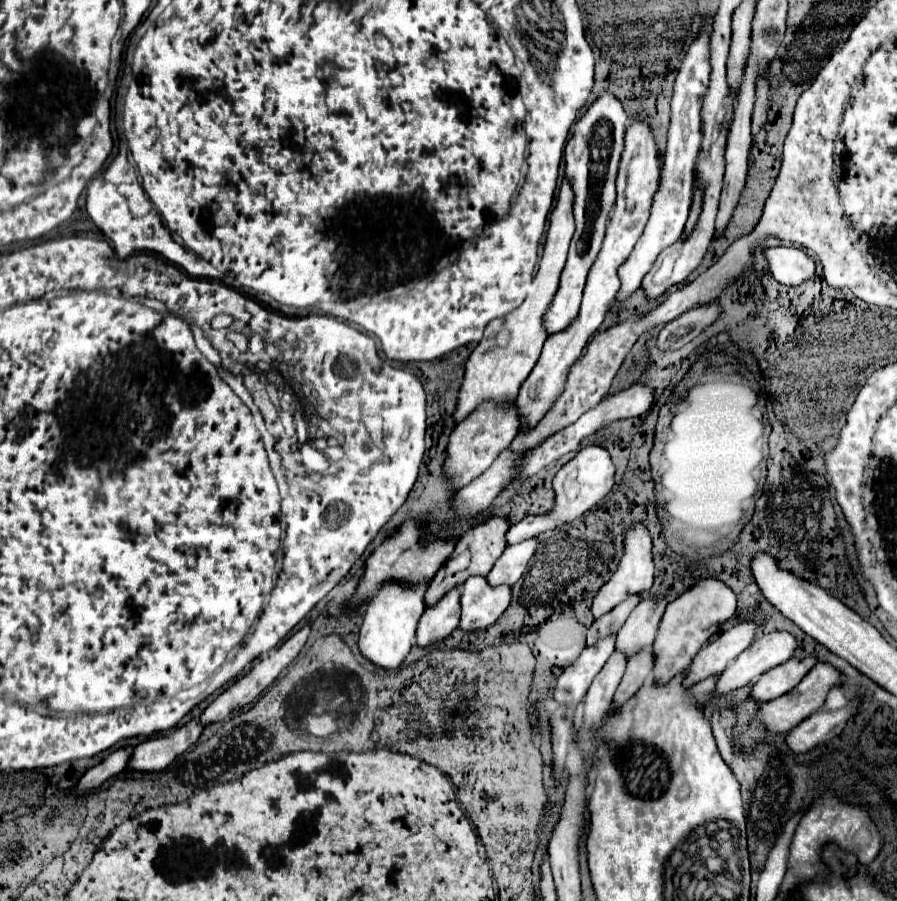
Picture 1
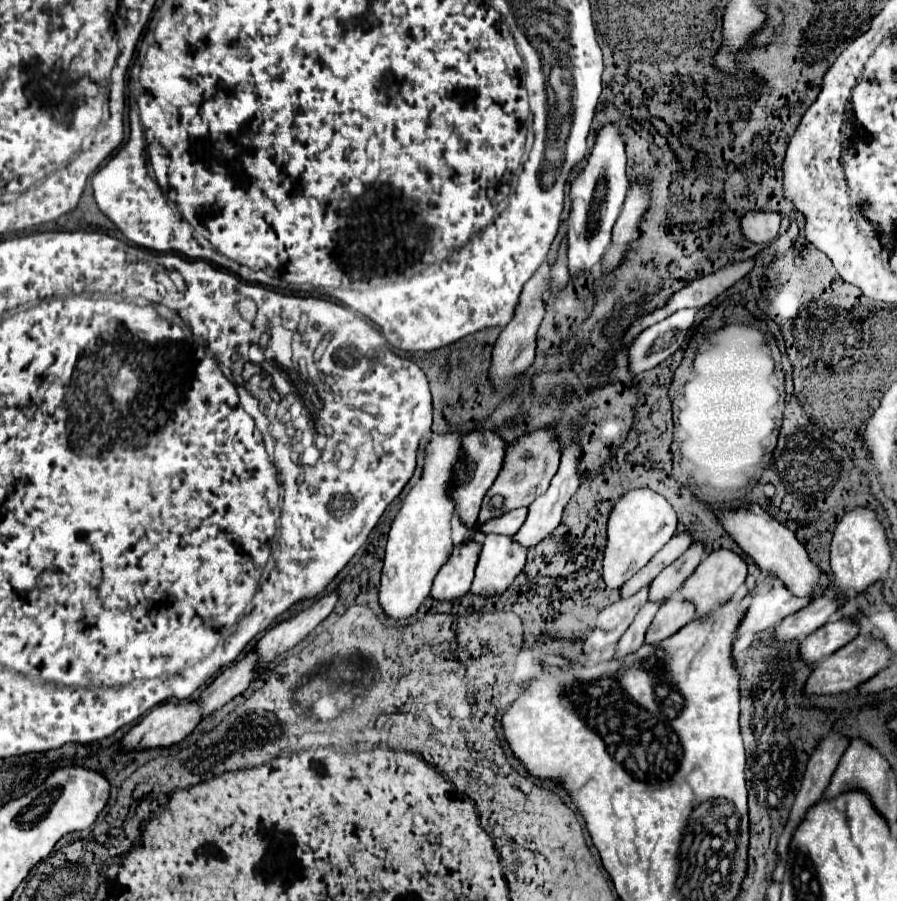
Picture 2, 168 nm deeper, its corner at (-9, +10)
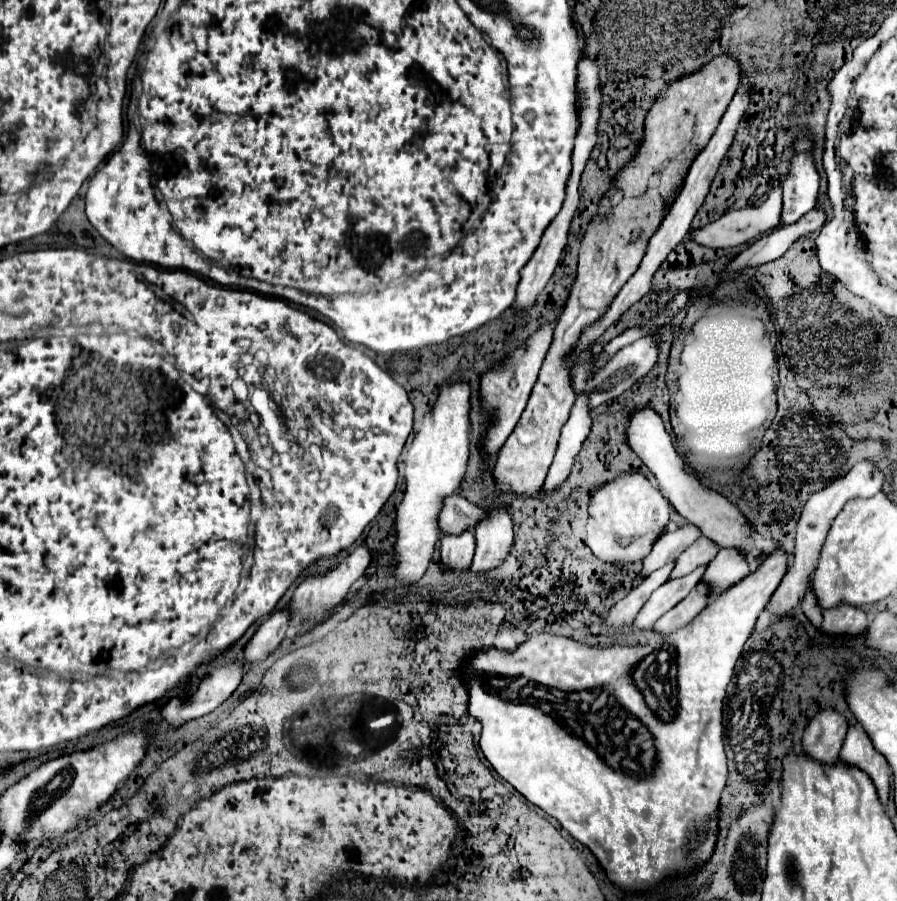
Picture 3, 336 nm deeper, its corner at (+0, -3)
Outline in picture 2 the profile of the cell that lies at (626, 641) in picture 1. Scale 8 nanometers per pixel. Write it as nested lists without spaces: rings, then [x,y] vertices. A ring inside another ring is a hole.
[[[694,543],[684,551],[682,557],[678,557],[672,565],[668,565],[652,583],[650,583],[650,595],[648,601],[668,601],[682,585],[684,581],[694,573],[698,563],[702,561],[702,545]]]

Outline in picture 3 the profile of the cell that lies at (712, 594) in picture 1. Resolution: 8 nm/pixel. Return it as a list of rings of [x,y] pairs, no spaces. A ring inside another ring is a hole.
[[[721,548],[719,554],[707,564],[703,580],[711,584],[711,600],[731,584],[749,574],[749,558],[739,548]]]

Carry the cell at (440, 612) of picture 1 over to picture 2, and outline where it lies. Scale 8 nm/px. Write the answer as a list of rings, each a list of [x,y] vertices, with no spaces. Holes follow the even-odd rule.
[[[458,543],[448,559],[448,563],[440,569],[432,585],[432,599],[434,601],[450,601],[462,599],[462,595],[470,593],[470,585],[474,579],[474,569],[480,553],[480,543]]]

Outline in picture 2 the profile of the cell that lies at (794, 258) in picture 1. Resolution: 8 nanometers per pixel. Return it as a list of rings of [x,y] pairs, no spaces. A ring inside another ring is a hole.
[[[748,211],[740,219],[740,227],[752,243],[772,243],[778,237],[781,219],[780,212]]]

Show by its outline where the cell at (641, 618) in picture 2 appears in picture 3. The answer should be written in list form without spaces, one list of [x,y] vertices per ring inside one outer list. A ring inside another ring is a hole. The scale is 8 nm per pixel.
[[[705,566],[695,568],[687,576],[667,580],[661,588],[657,588],[651,594],[651,598],[639,610],[639,614],[635,618],[635,626],[637,628],[651,628],[667,610],[671,610],[675,604],[679,604],[691,592],[691,588],[703,578],[703,574],[705,574]]]

